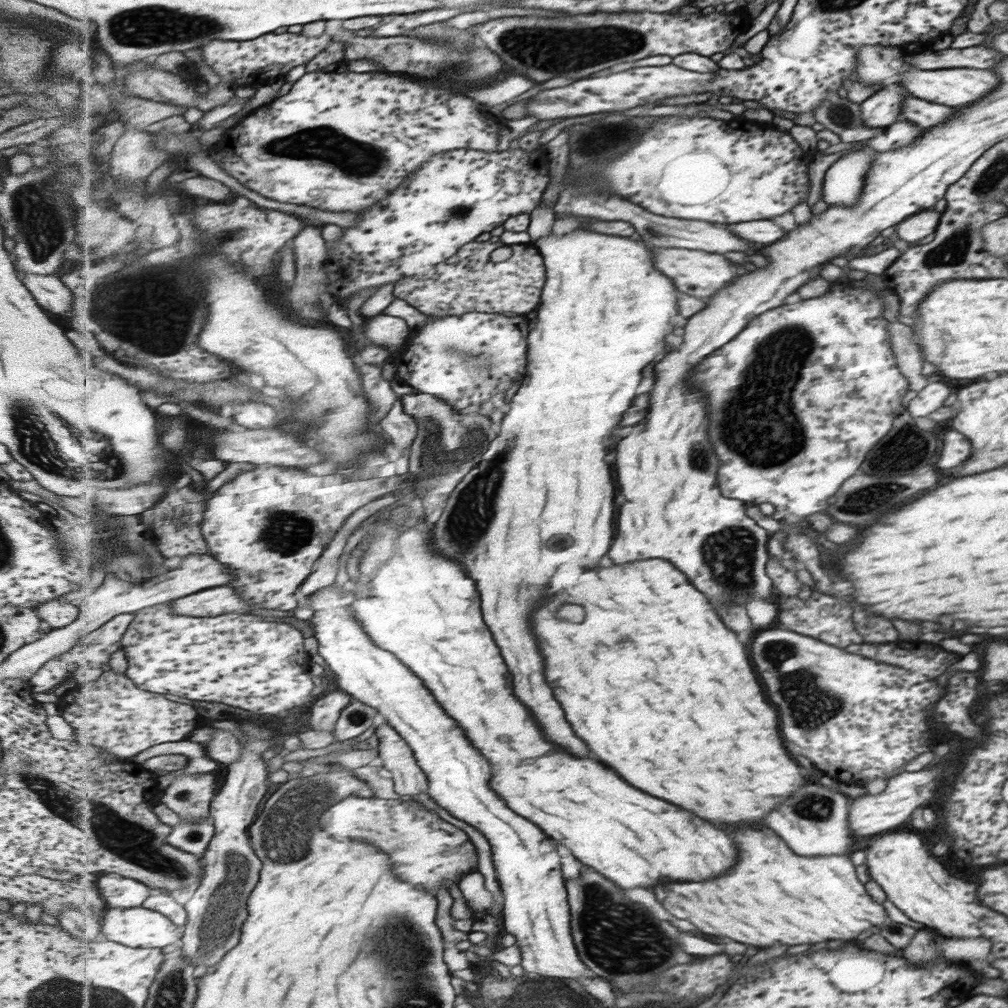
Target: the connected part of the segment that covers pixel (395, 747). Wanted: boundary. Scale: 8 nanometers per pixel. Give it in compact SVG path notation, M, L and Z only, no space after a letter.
M381 720L374 734L378 737L379 756L395 782L396 791L403 796L427 793L428 776L420 768L416 754L404 736L389 722Z

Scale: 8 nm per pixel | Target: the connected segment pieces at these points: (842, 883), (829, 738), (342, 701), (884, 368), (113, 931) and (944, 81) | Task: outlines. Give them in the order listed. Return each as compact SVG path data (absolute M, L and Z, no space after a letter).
M751 826L749 830L735 830L735 842L741 846L741 864L737 870L725 874L725 878L701 882L701 884L685 884L673 882L655 890L657 898L663 906L677 918L691 920L699 930L713 936L727 936L743 944L767 948L775 944L817 944L825 940L855 940L863 930L871 926L881 928L889 921L881 904L873 902L865 892L863 884L855 878L853 864L847 855L801 856L793 851L777 834L769 828Z
M787 630L759 632L751 644L751 660L769 690L771 702L781 710L781 730L785 730L785 740L793 742L799 748L799 754L829 778L847 784L865 784L874 778L887 779L886 776L904 772L906 762L927 752L931 746L927 734L931 722L927 716L931 706L943 696L943 688L933 680L923 680L923 676L909 670L847 654L835 646Z
M339 688L325 696L320 696L316 709L311 713L310 728L332 733L336 729L342 710L347 708L351 701L353 701L351 695Z
M837 284L823 296L758 314L739 336L701 361L690 380L690 386L707 394L709 438L721 458L721 492L743 502L771 504L774 512L770 517L784 524L787 538L783 548L805 564L819 586L825 586L819 588L823 594L829 592L829 576L819 568L815 542L801 534L799 527L810 527L807 516L827 508L827 498L855 474L871 446L889 432L893 418L903 412L901 400L909 388L897 368L901 364L895 362L889 348L887 322L881 312L879 290L873 284L863 288Z
M143 906L109 908L101 920L103 939L133 948L165 948L183 937L183 929L168 916Z
M915 68L905 69L901 72L901 79L897 84L905 90L907 94L915 98L923 98L927 102L944 104L953 108L964 108L972 102L988 96L990 92L1000 82L1000 78L990 70L979 70L978 68L947 68L947 70L915 70Z

